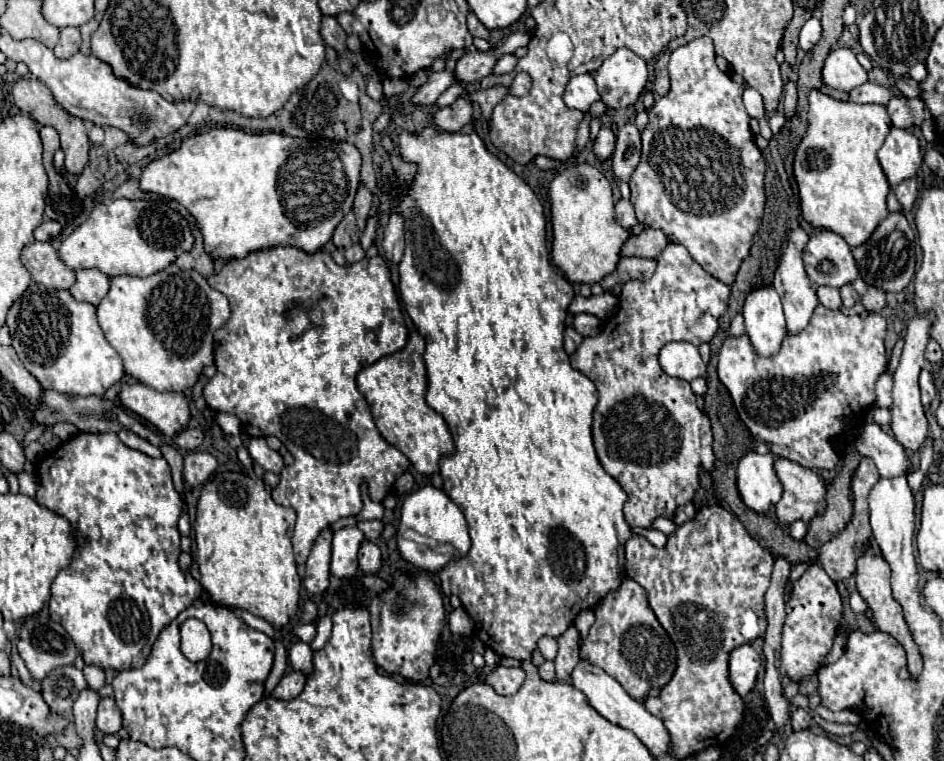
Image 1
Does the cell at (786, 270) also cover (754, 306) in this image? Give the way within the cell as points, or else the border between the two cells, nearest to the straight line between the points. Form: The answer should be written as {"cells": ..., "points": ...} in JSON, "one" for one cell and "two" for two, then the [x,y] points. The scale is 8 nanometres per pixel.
{"cells":"two","points":[[771,285],[774,285],[776,292],[780,295],[781,298],[781,303],[783,304],[783,311],[785,314],[785,321],[787,324],[787,333]]}

